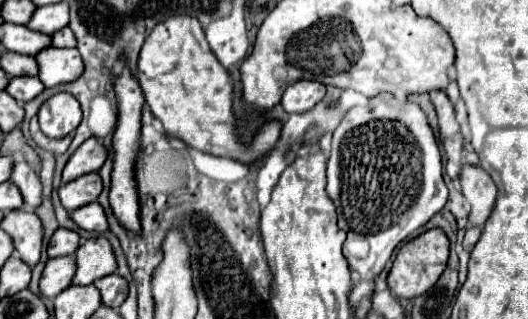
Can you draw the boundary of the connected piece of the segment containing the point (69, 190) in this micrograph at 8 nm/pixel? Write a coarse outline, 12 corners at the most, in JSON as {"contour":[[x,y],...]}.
{"contour":[[98,173],[62,185],[58,197],[66,211],[96,201]]}

